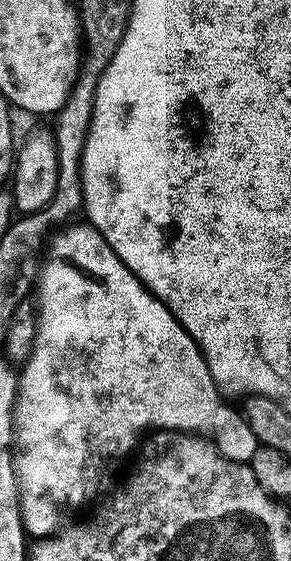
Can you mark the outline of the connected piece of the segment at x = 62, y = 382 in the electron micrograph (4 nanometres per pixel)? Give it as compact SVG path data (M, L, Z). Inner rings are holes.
M82 224L82 226L70 225L65 235L61 238L61 243L53 250L53 258L46 257L43 262L43 273L39 278L39 290L41 286L41 302L39 301L39 317L37 319L37 335L35 336L35 348L33 349L33 354L28 360L23 364L23 369L19 374L19 395L17 399L17 410L19 413L19 485L21 488L21 524L25 527L25 533L30 539L40 540L43 538L50 537L56 534L70 521L69 513L72 510L77 510L80 506L85 506L93 497L97 494L97 489L101 486L101 481L105 478L105 469L112 464L116 458L125 458L129 453L136 451L138 449L139 443L142 441L143 435L146 432L156 432L158 430L179 430L182 432L196 432L201 436L208 436L213 445L216 446L217 451L223 455L225 458L230 458L233 462L244 462L246 464L252 463L255 452L259 449L259 443L255 432L251 432L248 422L245 421L244 417L240 413L237 414L228 406L226 399L223 397L220 390L217 388L217 382L211 376L211 372L207 368L205 363L205 357L201 354L201 350L197 347L197 342L184 330L179 324L179 320L176 316L170 312L170 310L162 304L149 289L145 287L144 284L139 281L137 277L130 272L127 268L127 264L123 264L123 260L119 260L119 256L115 256L115 252L111 248L111 244L107 244L107 240L103 237L94 226L88 224Z

